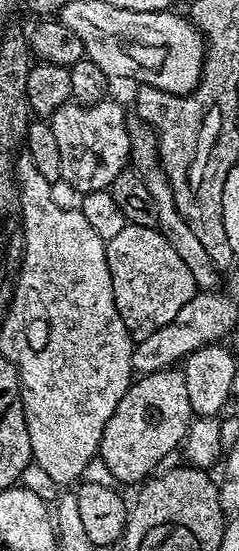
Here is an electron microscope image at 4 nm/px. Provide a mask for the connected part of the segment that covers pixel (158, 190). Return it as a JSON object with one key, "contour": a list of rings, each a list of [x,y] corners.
{"contour":[[[140,119],[134,120],[128,128],[132,149],[131,161],[141,176],[144,177],[147,183],[147,191],[151,191],[151,199],[155,199],[157,228],[161,230],[161,234],[167,239],[167,243],[171,243],[171,247],[175,247],[179,259],[183,259],[183,263],[187,263],[187,271],[191,271],[191,279],[195,279],[198,290],[216,290],[218,288],[216,285],[220,283],[221,277],[223,277],[222,270],[217,269],[215,263],[211,263],[211,259],[207,256],[207,250],[199,244],[199,238],[191,232],[191,227],[187,227],[185,216],[175,207],[173,188],[169,186],[169,179],[165,176],[164,168],[159,164],[159,146],[156,133]]]}

